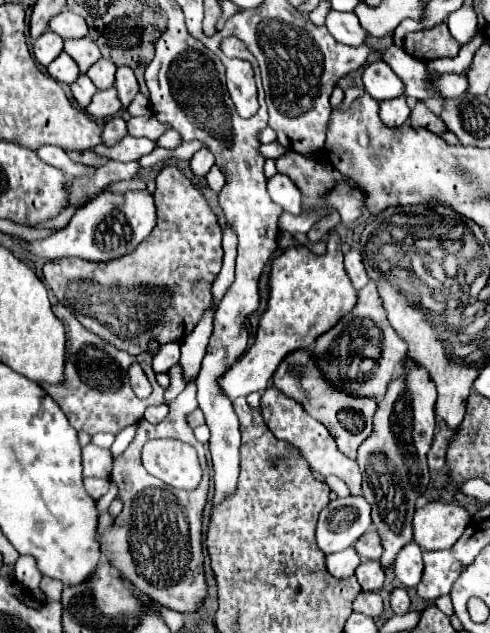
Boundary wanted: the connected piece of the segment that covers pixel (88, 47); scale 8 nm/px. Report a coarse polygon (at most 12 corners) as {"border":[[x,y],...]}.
{"border":[[88,36],[66,40],[64,52],[74,58],[80,72],[102,58]]}

